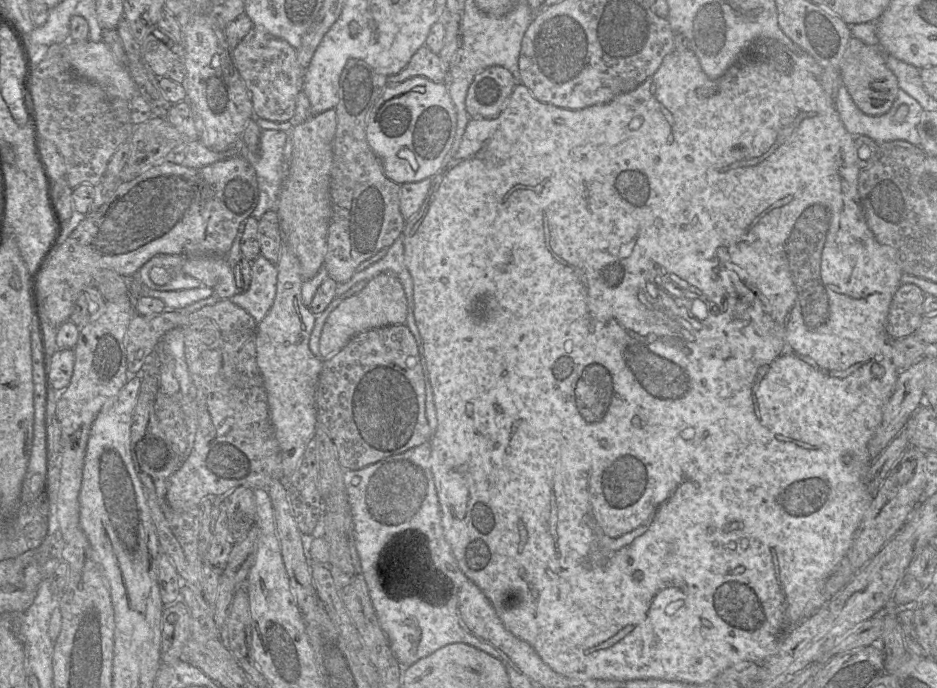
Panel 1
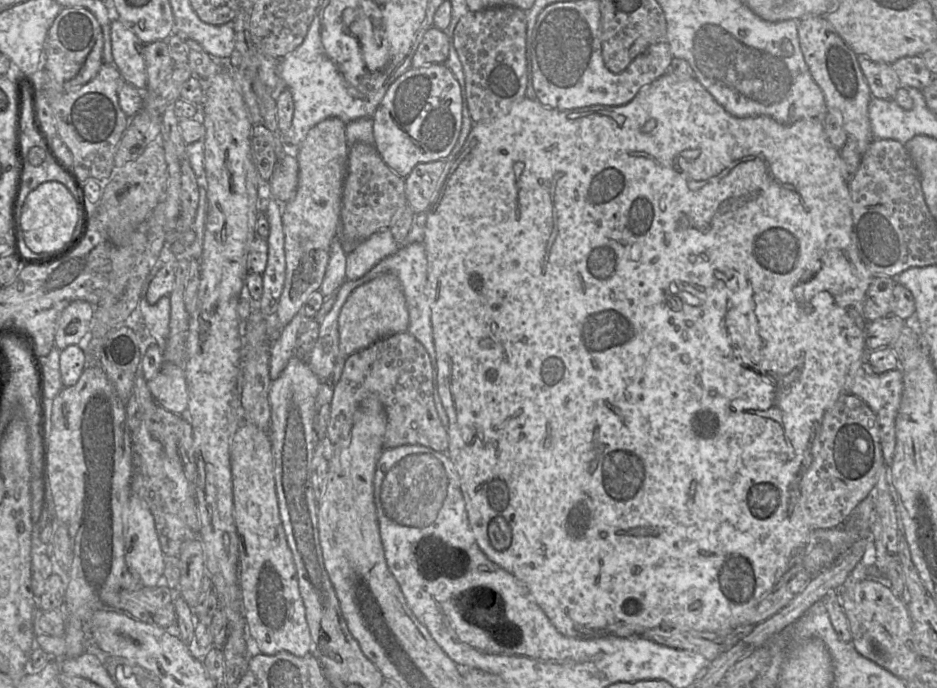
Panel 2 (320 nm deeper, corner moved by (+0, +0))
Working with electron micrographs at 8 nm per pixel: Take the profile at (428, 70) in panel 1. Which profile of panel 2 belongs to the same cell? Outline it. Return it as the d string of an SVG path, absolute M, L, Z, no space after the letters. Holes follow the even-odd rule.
M435 27L429 29L417 51L415 52L411 68L421 68L431 64L445 64L449 56L449 40L444 31Z

